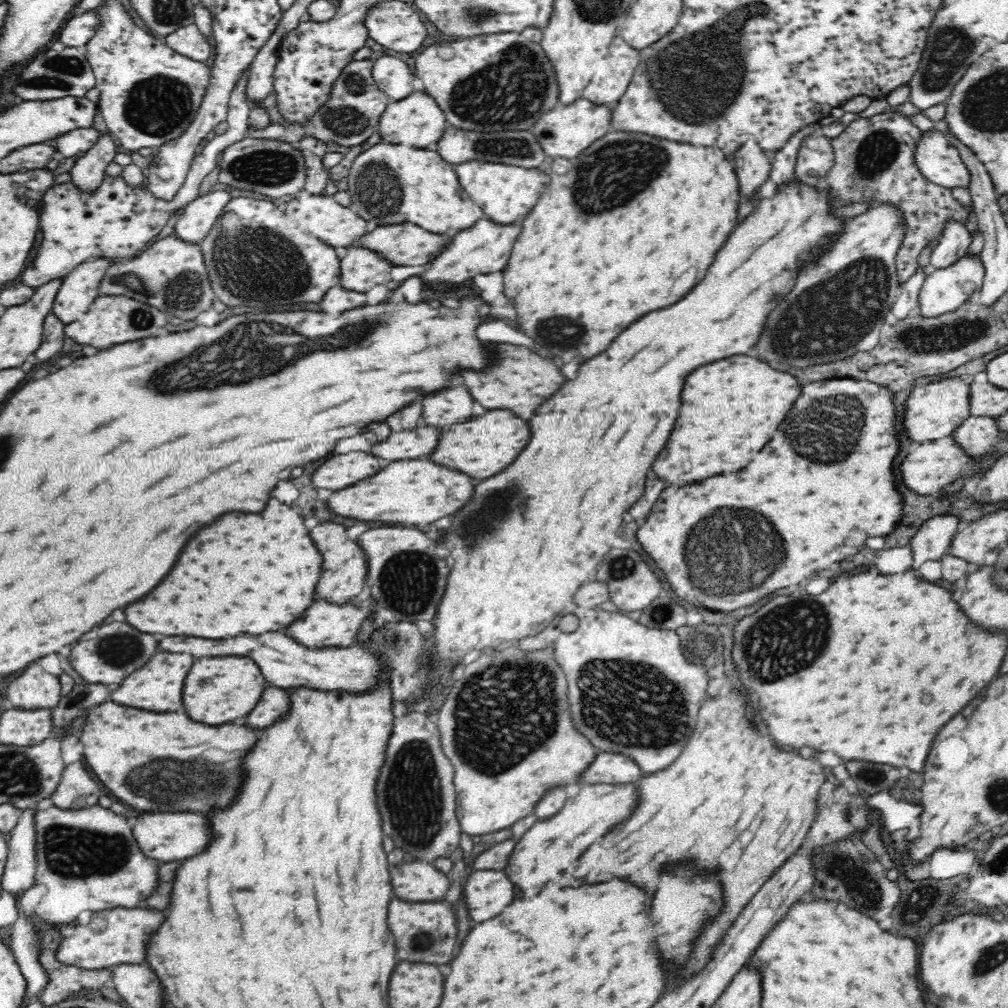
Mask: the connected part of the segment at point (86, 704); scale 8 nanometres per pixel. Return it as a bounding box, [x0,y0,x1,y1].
[51,684,110,729]

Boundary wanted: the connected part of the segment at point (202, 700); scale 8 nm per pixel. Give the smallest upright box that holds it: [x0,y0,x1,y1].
[184,656,262,724]

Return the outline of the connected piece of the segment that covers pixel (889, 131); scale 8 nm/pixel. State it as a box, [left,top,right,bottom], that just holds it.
[821,111,974,288]

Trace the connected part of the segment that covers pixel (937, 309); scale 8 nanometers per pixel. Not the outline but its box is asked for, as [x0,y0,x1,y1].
[918,255,985,318]

